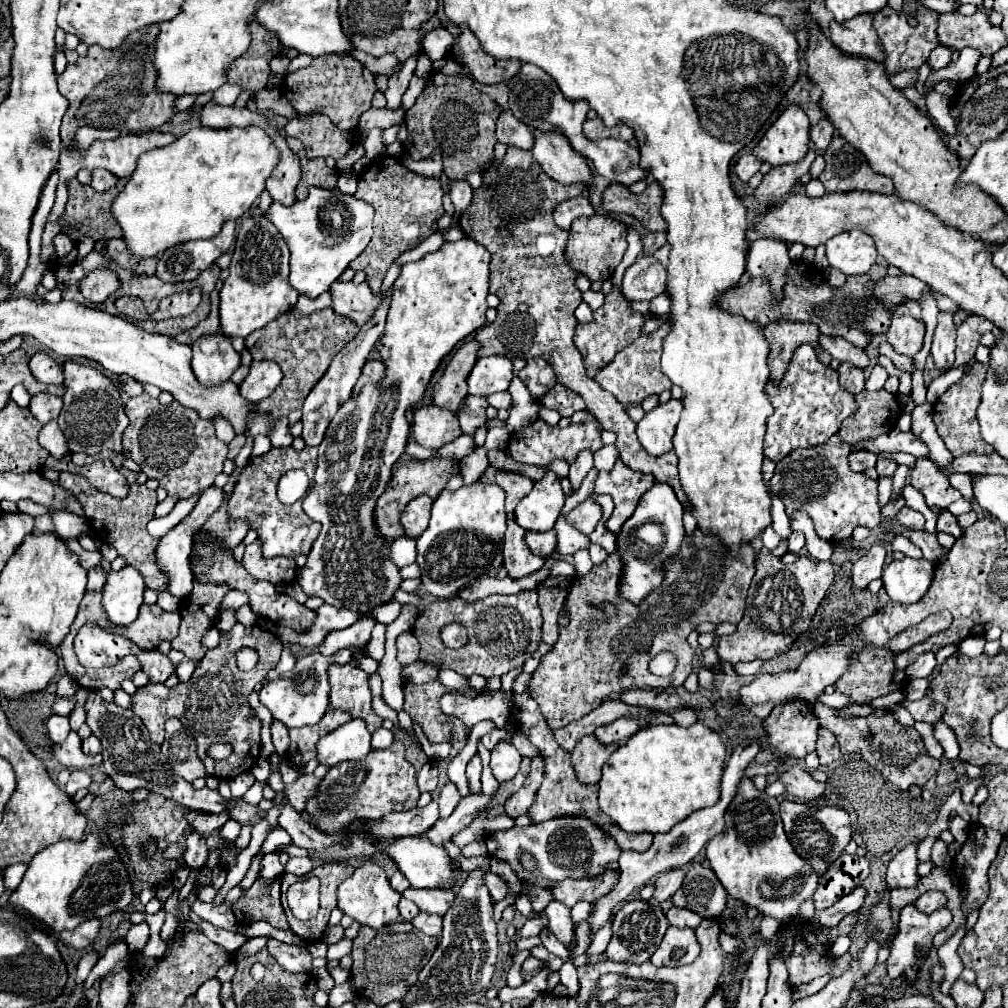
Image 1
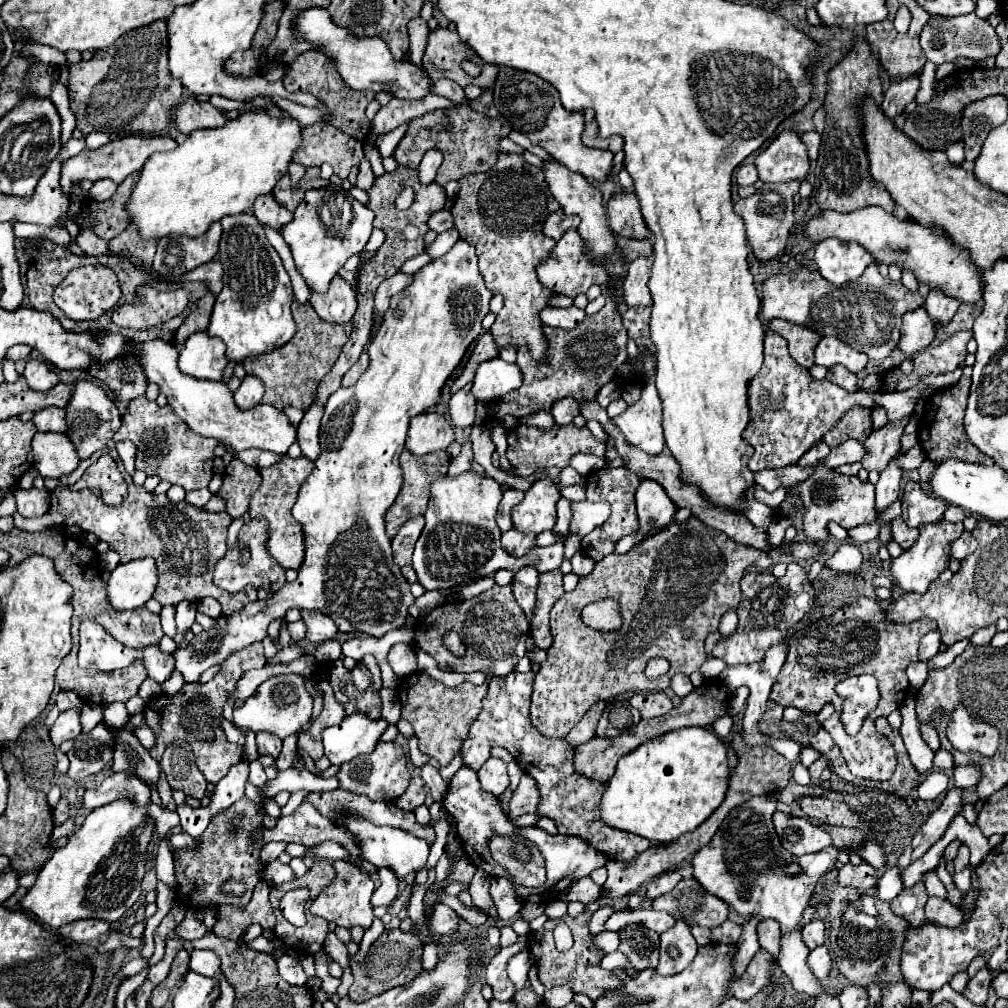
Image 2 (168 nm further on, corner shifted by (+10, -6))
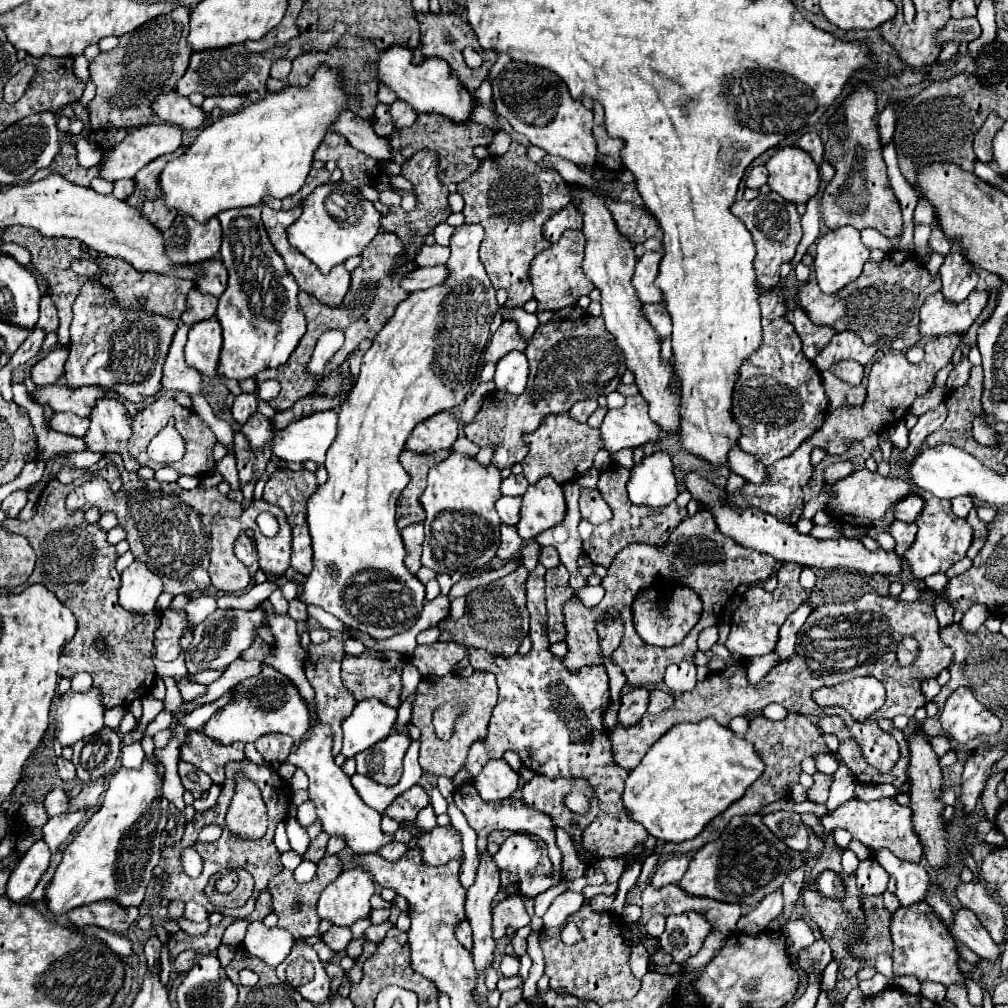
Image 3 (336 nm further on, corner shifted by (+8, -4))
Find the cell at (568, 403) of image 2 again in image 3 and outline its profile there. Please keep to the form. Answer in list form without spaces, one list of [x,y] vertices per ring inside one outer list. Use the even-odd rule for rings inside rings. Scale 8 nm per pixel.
[[[583,400],[583,402],[575,402],[575,406],[569,410],[569,416],[575,418],[577,422],[587,422],[589,416],[597,410],[597,400]]]

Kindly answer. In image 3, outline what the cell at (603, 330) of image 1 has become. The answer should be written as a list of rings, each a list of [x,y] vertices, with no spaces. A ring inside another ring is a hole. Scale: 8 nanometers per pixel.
[[[583,314],[583,318],[577,320],[559,320],[539,326],[529,340],[525,354],[531,366],[525,392],[521,396],[489,392],[473,422],[463,426],[465,436],[479,448],[489,444],[495,446],[493,464],[499,470],[511,468],[527,456],[529,448],[523,442],[523,436],[537,430],[545,416],[563,414],[579,400],[597,400],[599,396],[615,392],[627,370],[619,346],[603,326],[603,318],[593,318],[589,314]]]

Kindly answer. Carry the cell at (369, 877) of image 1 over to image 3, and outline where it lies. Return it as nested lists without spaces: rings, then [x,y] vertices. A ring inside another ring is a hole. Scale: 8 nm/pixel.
[[[363,868],[343,870],[339,878],[323,890],[317,902],[317,914],[337,926],[351,926],[369,914],[369,898],[373,892],[375,882]]]

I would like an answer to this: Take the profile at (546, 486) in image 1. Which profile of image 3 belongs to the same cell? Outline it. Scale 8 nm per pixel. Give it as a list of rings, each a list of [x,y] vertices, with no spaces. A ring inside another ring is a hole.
[[[545,476],[539,482],[531,484],[523,496],[521,504],[521,520],[517,524],[519,536],[523,540],[531,540],[543,530],[553,528],[565,518],[567,506],[563,498],[563,490],[553,478]]]

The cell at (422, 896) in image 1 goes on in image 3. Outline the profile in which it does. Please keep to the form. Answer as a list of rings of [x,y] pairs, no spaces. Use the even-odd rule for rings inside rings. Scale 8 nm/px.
[[[465,920],[465,922],[461,922],[459,926],[457,926],[457,930],[455,930],[455,934],[457,934],[457,938],[459,938],[459,942],[467,948],[467,950],[473,950],[473,938],[471,938],[471,926],[469,926],[469,922]]]

